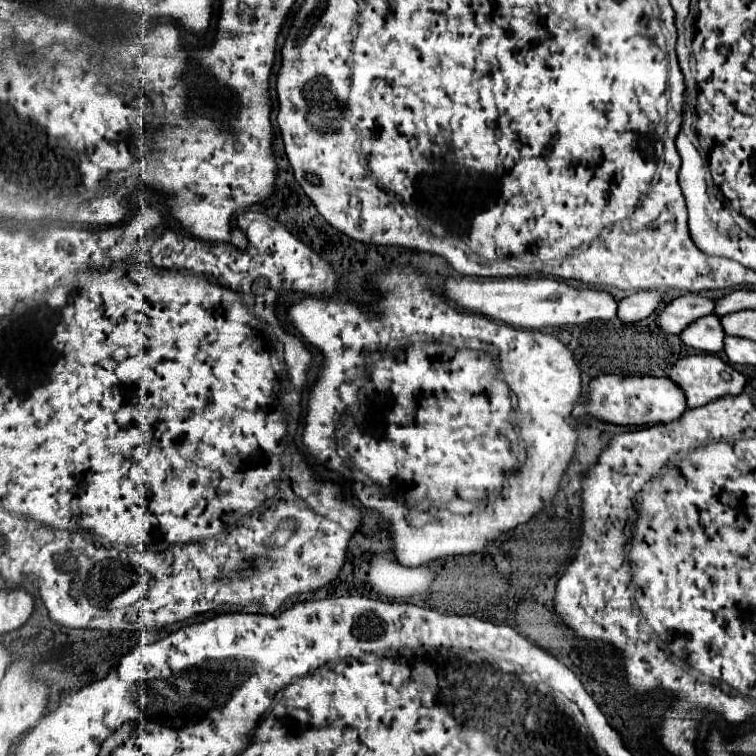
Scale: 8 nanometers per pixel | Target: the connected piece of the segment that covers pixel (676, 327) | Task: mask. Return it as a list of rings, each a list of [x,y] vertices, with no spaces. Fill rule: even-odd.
[[[681,295],[671,299],[657,317],[657,327],[665,333],[675,333],[685,329],[685,325],[693,323],[697,317],[705,317],[713,313],[715,301],[703,295]]]

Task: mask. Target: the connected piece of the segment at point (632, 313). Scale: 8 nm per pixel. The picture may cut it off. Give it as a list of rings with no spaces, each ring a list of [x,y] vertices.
[[[637,291],[629,297],[623,297],[617,307],[617,317],[625,323],[641,321],[649,317],[661,305],[663,293],[661,291]]]

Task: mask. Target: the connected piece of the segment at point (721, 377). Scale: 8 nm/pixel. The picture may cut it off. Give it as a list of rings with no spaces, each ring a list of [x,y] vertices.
[[[687,355],[685,359],[679,359],[677,363],[673,363],[673,367],[669,367],[669,371],[665,373],[681,387],[681,391],[685,391],[685,401],[689,409],[701,407],[723,395],[739,395],[747,383],[747,377],[737,373],[731,365],[723,363],[715,355]]]

